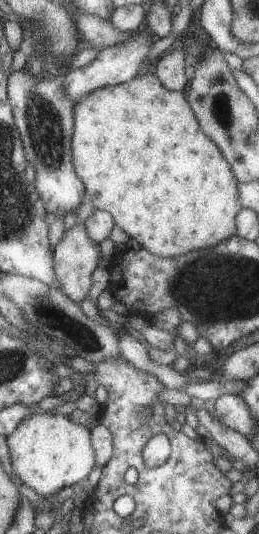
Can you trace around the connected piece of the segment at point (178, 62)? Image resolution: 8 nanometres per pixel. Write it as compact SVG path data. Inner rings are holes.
M175 45L158 60L156 76L170 91L184 90L184 86L188 84L186 70L184 69L187 64L186 52L184 52L181 45Z

